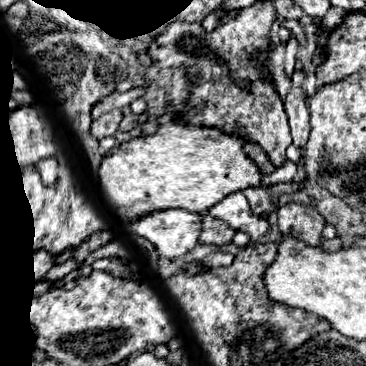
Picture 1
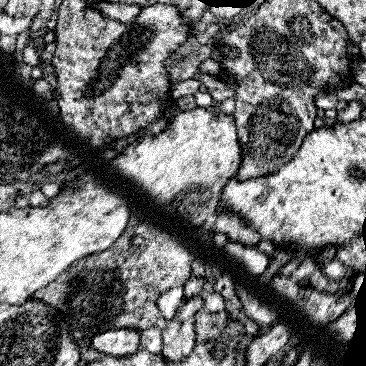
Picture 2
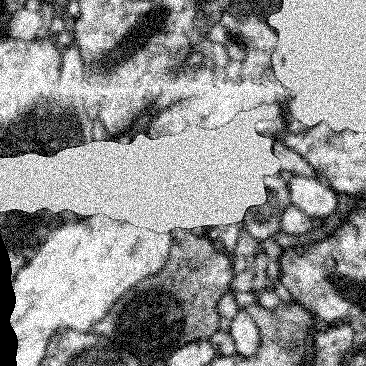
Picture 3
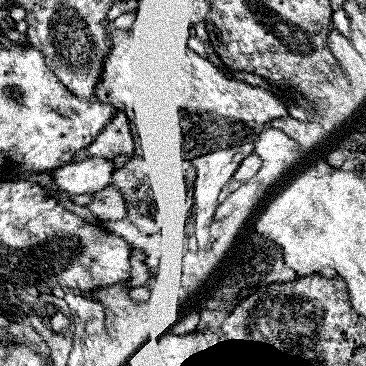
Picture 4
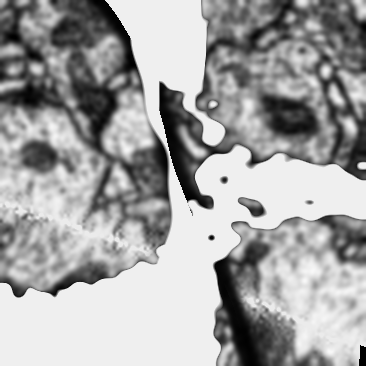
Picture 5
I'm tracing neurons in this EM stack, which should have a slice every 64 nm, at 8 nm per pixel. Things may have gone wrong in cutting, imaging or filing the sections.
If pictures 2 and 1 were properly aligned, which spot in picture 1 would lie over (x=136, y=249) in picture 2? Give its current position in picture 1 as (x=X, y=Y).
(x=237, y=303)

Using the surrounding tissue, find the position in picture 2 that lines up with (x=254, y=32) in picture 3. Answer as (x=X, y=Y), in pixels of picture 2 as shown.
(x=244, y=71)

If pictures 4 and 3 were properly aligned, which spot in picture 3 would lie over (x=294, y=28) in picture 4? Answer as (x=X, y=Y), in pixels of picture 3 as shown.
(x=106, y=55)

